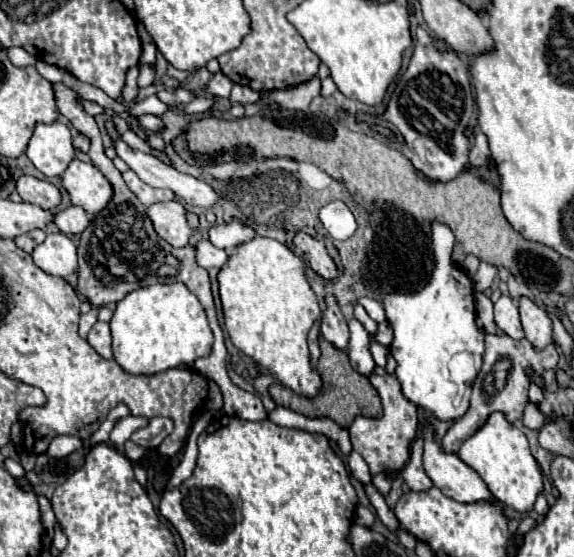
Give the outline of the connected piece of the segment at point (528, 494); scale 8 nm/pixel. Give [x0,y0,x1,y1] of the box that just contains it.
[457,413,543,513]

